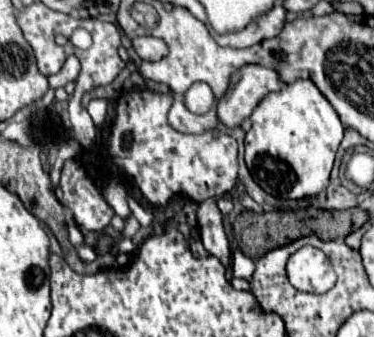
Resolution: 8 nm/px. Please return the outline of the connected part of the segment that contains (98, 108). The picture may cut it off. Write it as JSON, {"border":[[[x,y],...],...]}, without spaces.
{"border":[[[94,99],[87,106],[87,111],[97,127],[105,123],[107,106],[108,103],[104,99]]]}

